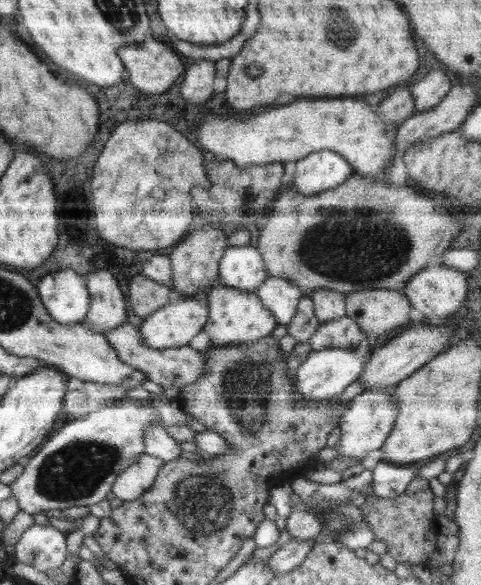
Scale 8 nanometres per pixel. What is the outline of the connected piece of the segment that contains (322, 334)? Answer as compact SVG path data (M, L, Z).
M343 317L342 319L320 323L316 332L307 342L310 343L314 351L330 348L356 349L365 337L366 334L362 332L354 320Z

